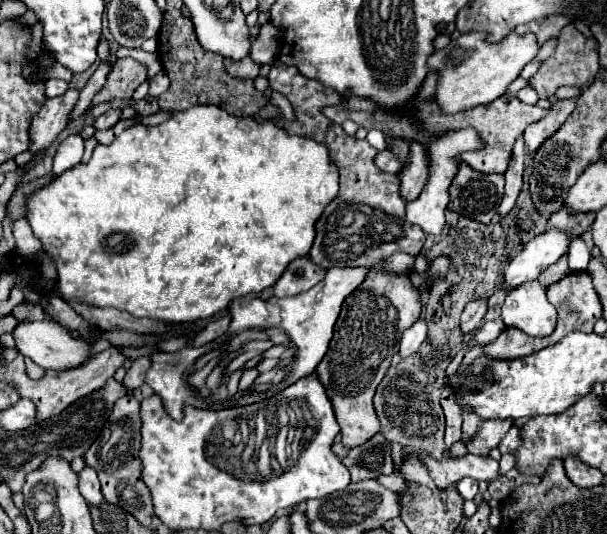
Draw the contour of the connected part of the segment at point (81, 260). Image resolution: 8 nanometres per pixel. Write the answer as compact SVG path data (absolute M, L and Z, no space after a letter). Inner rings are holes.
M192 106L190 110L172 114L158 126L130 126L110 146L96 146L88 164L78 164L62 172L46 188L28 198L26 218L34 236L42 242L44 252L56 262L58 286L66 300L80 300L98 308L118 308L132 316L152 316L154 320L184 324L226 310L230 300L246 294L260 294L264 288L274 286L286 266L308 254L314 240L314 226L324 206L336 198L338 170L328 158L328 148L316 140L288 136L288 132L274 120L258 122L256 118L236 118L216 106Z

